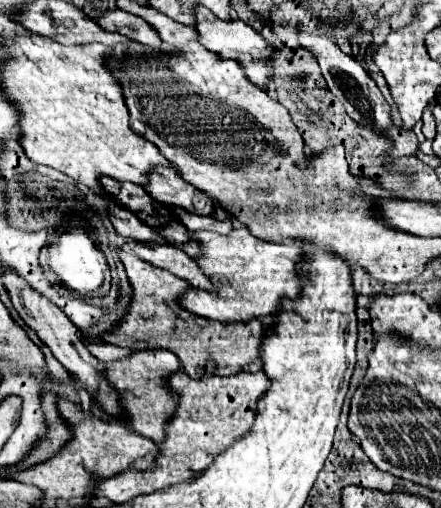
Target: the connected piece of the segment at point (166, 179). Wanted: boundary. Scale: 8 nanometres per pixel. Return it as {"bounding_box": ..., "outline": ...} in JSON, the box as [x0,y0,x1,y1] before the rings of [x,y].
{"bounding_box":[144,167,200,211],"outline":[[[154,167],[148,173],[148,183],[144,189],[158,203],[170,203],[184,211],[200,205],[200,191],[192,185],[186,185],[186,181],[182,181],[172,167]]]}

